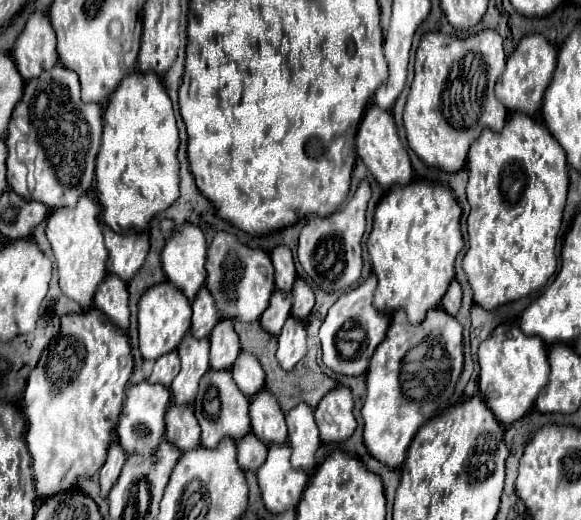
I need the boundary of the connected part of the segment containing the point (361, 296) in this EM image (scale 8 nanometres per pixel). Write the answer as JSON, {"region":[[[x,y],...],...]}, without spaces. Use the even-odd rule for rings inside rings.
{"region":[[[371,274],[361,286],[355,290],[343,294],[331,308],[329,314],[319,330],[319,340],[321,340],[321,352],[323,352],[323,364],[337,372],[337,374],[347,374],[347,376],[361,376],[367,372],[369,360],[375,352],[375,348],[381,344],[385,338],[385,332],[389,328],[389,320],[385,318],[383,312],[373,308],[373,292],[377,286],[377,278]]]}

